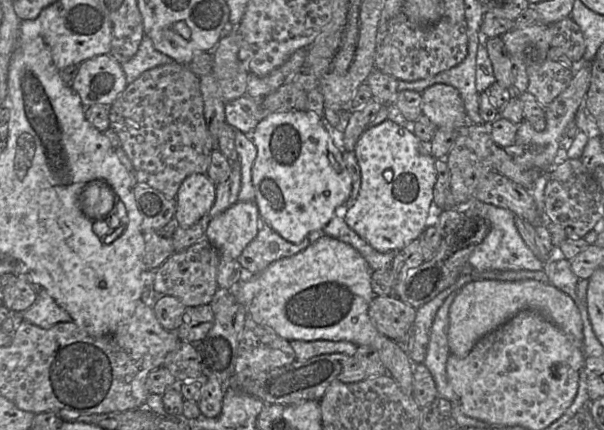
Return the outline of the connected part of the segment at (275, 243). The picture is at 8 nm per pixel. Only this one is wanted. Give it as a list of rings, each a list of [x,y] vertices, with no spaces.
[[[261,223],[255,238],[245,247],[237,260],[245,274],[255,276],[274,261],[301,252],[308,247],[313,238],[309,237],[293,244],[283,239],[268,224]]]

